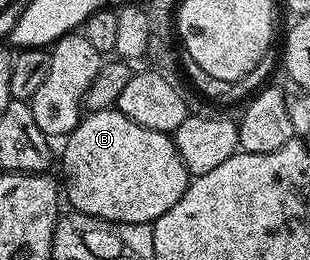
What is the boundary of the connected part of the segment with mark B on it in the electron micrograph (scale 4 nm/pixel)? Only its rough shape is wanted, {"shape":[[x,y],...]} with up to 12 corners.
{"shape":[[114,107],[62,149],[75,213],[153,223],[192,180],[171,134]]}

